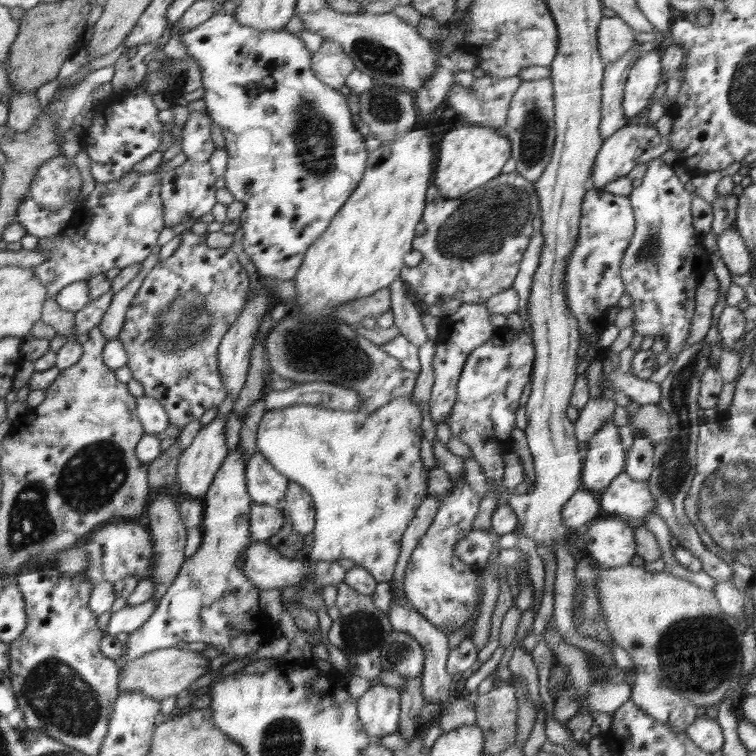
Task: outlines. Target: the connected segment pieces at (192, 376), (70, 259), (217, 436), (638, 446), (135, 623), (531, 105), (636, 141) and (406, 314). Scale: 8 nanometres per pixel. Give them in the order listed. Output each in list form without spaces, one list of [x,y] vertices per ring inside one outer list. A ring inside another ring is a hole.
[[[186,229],[179,234],[181,238],[178,248],[174,251],[172,256],[169,256],[166,260],[155,259],[150,264],[149,274],[144,278],[134,301],[130,304],[126,316],[126,322],[120,334],[118,334],[117,340],[124,346],[124,351],[128,354],[127,366],[132,372],[132,378],[142,383],[143,390],[146,396],[159,399],[161,403],[166,407],[167,414],[170,416],[170,424],[177,428],[184,428],[186,424],[190,424],[192,420],[198,420],[202,418],[203,414],[211,409],[212,406],[219,406],[227,398],[227,387],[223,382],[223,377],[219,371],[219,346],[223,342],[223,338],[227,336],[227,330],[239,321],[239,318],[243,314],[243,310],[247,306],[248,298],[246,298],[246,292],[248,292],[248,274],[246,270],[238,264],[238,258],[236,254],[229,248],[210,248],[206,245],[207,234],[198,235],[192,233],[191,229]]]
[[[160,165],[147,173],[130,172],[118,181],[96,184],[88,196],[83,212],[65,230],[54,236],[45,236],[36,249],[47,252],[49,258],[40,266],[32,266],[36,276],[42,279],[47,295],[55,297],[63,289],[80,280],[87,280],[110,268],[124,268],[125,266],[142,263],[142,260],[152,252],[158,234],[165,227],[163,221],[162,186],[158,180]]]
[[[226,417],[214,418],[210,424],[201,428],[188,448],[185,448],[179,456],[176,483],[180,486],[180,492],[188,498],[204,500],[218,469],[222,466],[226,455],[229,453],[226,447],[226,434],[224,427]]]
[[[634,433],[635,437],[628,451],[627,466],[624,472],[636,481],[646,481],[653,471],[655,444],[650,439]]]
[[[152,599],[136,606],[126,605],[111,613],[107,629],[103,632],[112,636],[120,634],[120,632],[134,632],[149,619],[156,607],[157,604]]]
[[[551,78],[542,80],[524,80],[517,91],[513,94],[505,122],[505,134],[510,137],[512,142],[511,158],[516,161],[516,171],[525,179],[535,182],[541,177],[546,166],[553,155],[553,144],[555,141],[555,102],[553,95],[553,82]]]
[[[648,123],[647,126],[640,124],[626,124],[618,132],[603,140],[602,148],[595,158],[594,172],[590,179],[593,182],[594,190],[603,188],[615,178],[627,176],[627,174],[640,163],[648,162],[653,158],[658,158],[669,149],[668,136],[661,136],[656,130],[656,126]]]
[[[396,278],[390,286],[391,312],[393,315],[393,325],[400,330],[400,335],[404,336],[412,344],[420,347],[424,342],[428,342],[426,329],[423,326],[420,312],[406,294],[403,280]]]

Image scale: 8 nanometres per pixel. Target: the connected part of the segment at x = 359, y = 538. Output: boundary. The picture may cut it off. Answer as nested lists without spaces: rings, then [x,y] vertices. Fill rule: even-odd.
[[[412,395],[396,397],[375,413],[294,405],[264,414],[258,425],[257,452],[265,455],[280,474],[298,482],[314,499],[314,543],[307,559],[328,562],[348,559],[366,567],[378,583],[393,581],[402,552],[401,538],[416,509],[427,497],[429,468],[420,458],[420,424],[422,410]]]

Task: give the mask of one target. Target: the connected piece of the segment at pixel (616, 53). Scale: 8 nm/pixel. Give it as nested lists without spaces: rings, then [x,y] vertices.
[[[619,15],[602,18],[596,36],[598,53],[606,64],[618,61],[636,43],[635,29]]]

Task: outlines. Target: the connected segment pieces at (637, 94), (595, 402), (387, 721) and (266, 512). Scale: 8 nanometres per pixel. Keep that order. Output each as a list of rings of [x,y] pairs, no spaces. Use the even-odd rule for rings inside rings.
[[[655,51],[643,53],[631,68],[623,97],[623,109],[626,118],[636,116],[642,108],[648,106],[652,92],[660,82],[660,54]]]
[[[613,398],[589,399],[579,408],[578,419],[575,421],[576,438],[587,443],[608,421],[614,420],[616,406]]]
[[[375,682],[356,701],[357,715],[363,729],[373,741],[378,741],[398,728],[400,692],[381,682]]]
[[[254,503],[251,505],[251,540],[266,541],[278,534],[283,527],[286,514],[270,505]]]

